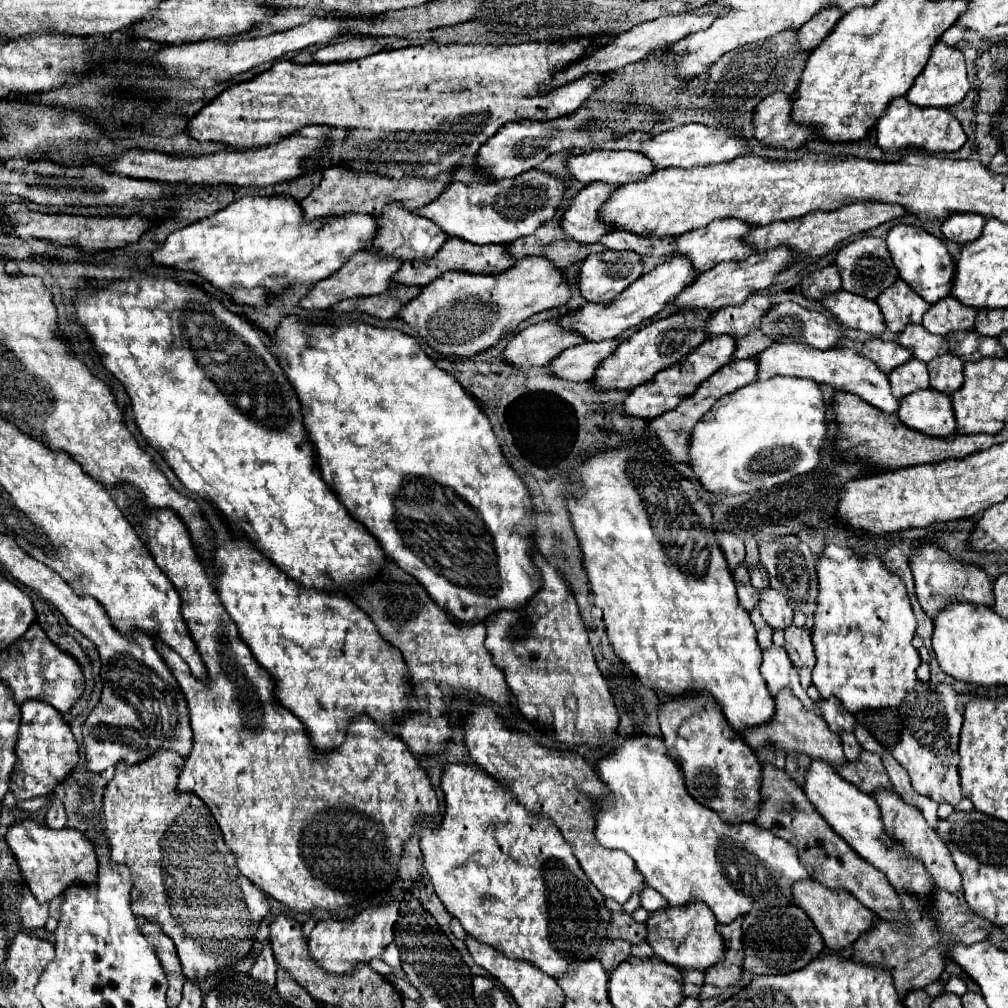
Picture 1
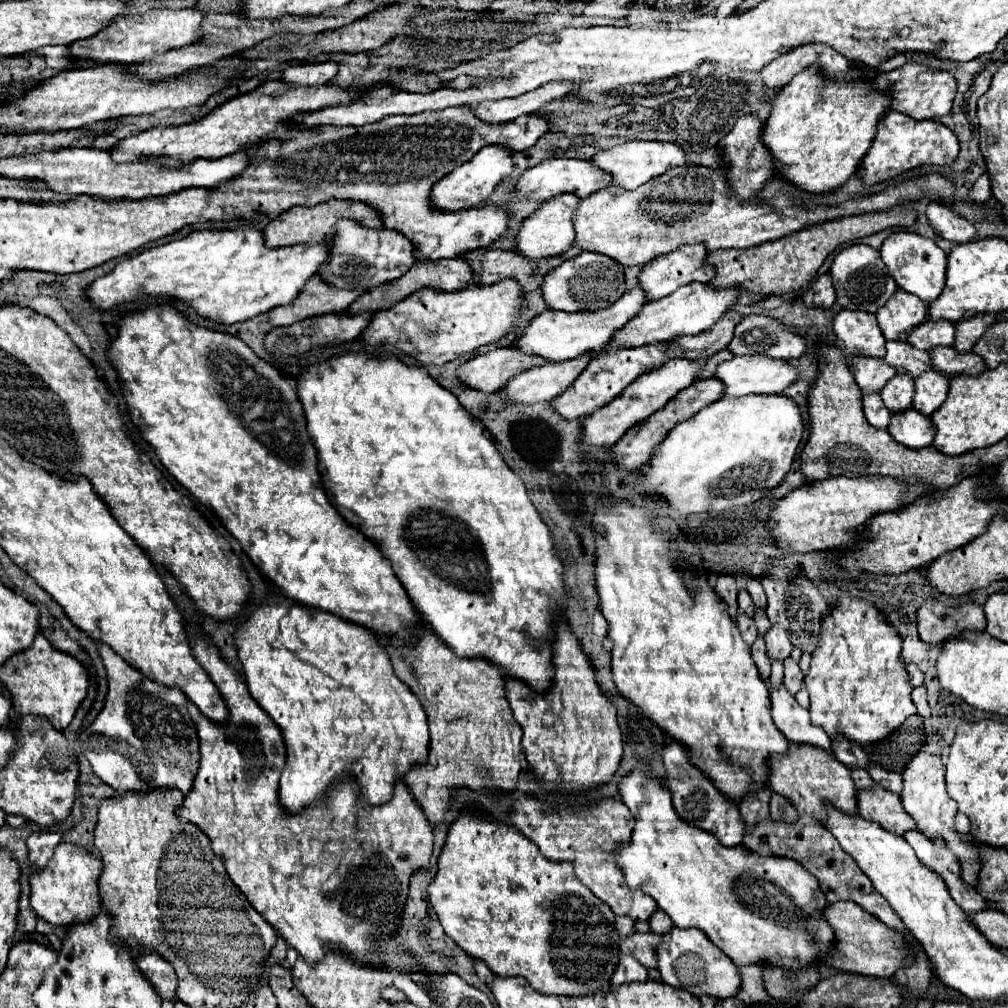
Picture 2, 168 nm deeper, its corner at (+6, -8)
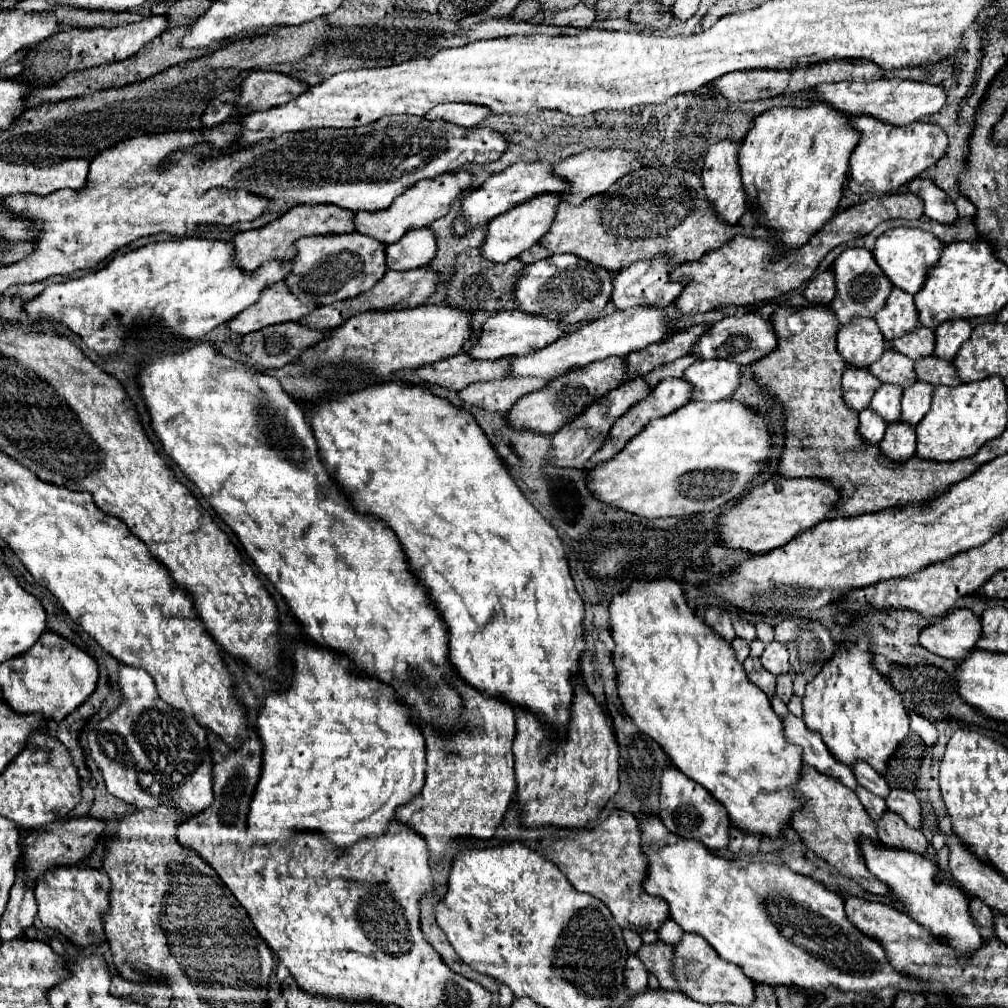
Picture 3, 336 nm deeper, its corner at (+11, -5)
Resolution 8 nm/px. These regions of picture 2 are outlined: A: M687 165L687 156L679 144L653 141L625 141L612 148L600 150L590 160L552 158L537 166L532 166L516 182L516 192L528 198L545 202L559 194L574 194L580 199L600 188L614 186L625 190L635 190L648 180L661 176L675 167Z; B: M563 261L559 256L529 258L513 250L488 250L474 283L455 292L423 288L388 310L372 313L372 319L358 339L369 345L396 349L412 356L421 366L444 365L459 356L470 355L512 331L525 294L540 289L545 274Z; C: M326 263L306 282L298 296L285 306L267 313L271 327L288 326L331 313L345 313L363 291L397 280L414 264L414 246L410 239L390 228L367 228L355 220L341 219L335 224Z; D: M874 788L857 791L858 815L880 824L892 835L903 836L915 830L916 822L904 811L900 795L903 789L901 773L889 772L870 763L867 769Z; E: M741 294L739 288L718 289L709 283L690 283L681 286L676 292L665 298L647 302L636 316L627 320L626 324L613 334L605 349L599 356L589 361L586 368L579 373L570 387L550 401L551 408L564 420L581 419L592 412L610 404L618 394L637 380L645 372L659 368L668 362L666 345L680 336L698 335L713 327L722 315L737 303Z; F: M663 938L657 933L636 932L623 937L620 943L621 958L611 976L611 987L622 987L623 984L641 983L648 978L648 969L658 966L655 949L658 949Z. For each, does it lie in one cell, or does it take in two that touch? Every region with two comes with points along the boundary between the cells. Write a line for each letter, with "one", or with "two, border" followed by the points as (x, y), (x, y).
A: two, border (589, 160), (610, 177), (611, 184)
B: two, border (474, 282), (480, 285), (490, 285), (510, 277), (524, 294)
C: two, border (315, 274), (336, 287), (351, 290), (359, 289), (362, 291)
D: two, border (874, 783), (887, 789), (899, 795)
E: two, border (666, 343), (656, 342), (637, 347), (604, 350)
F: two, border (621, 955), (631, 955), (647, 969)

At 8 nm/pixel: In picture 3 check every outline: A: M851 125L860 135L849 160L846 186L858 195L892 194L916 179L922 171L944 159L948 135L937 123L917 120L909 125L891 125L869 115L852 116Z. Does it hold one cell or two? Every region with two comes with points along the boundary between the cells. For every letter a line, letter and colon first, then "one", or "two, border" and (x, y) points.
A: one

